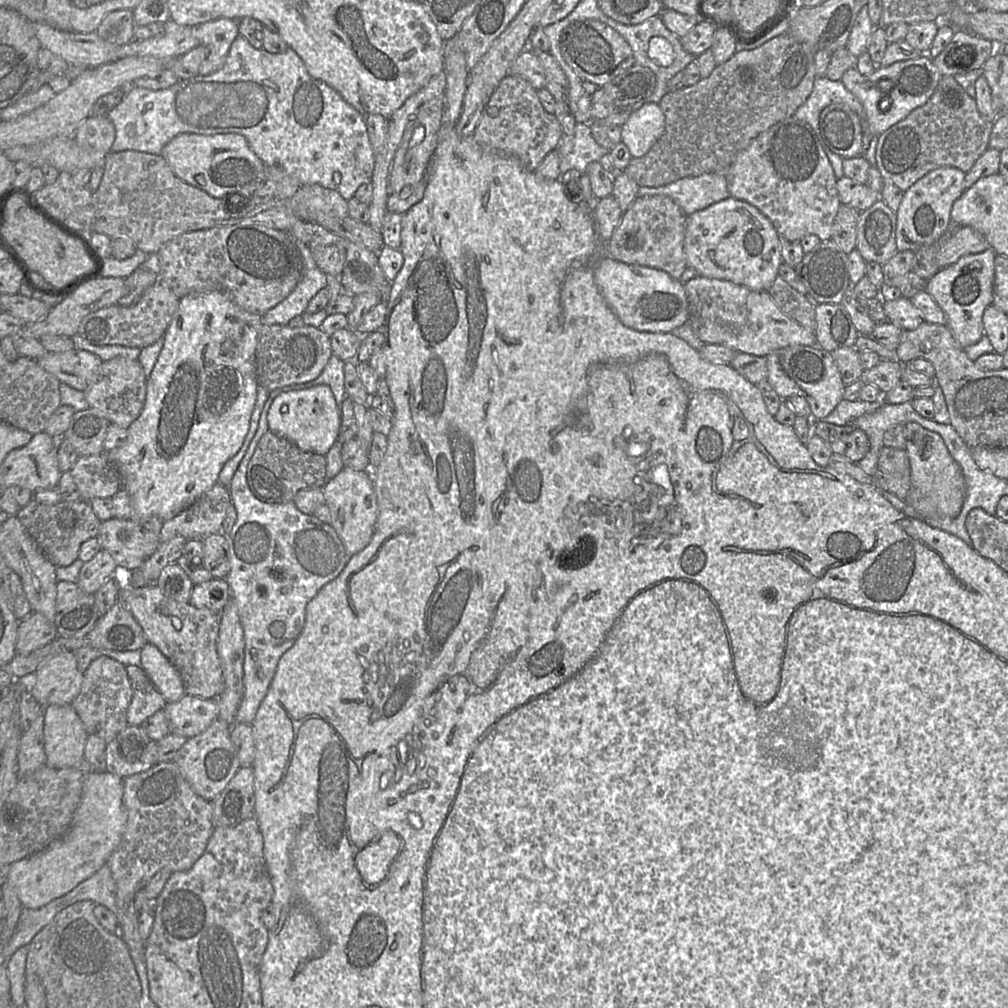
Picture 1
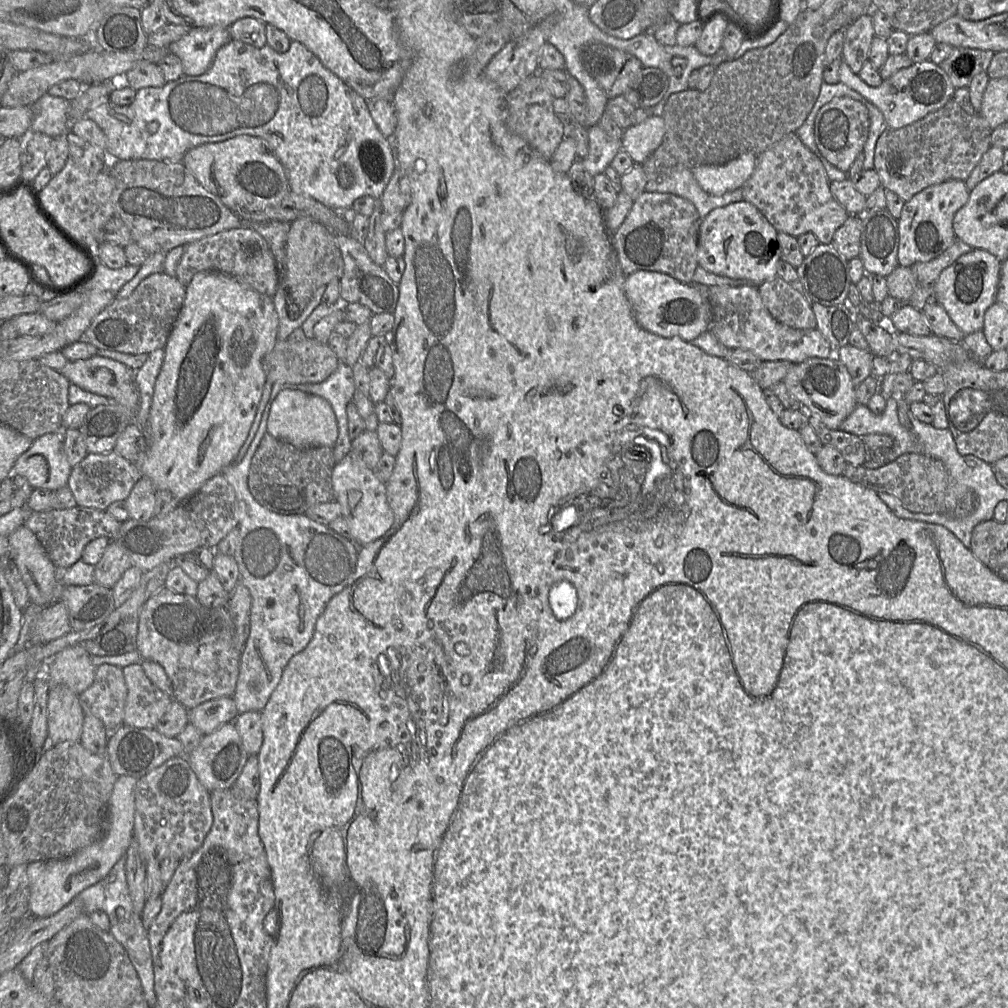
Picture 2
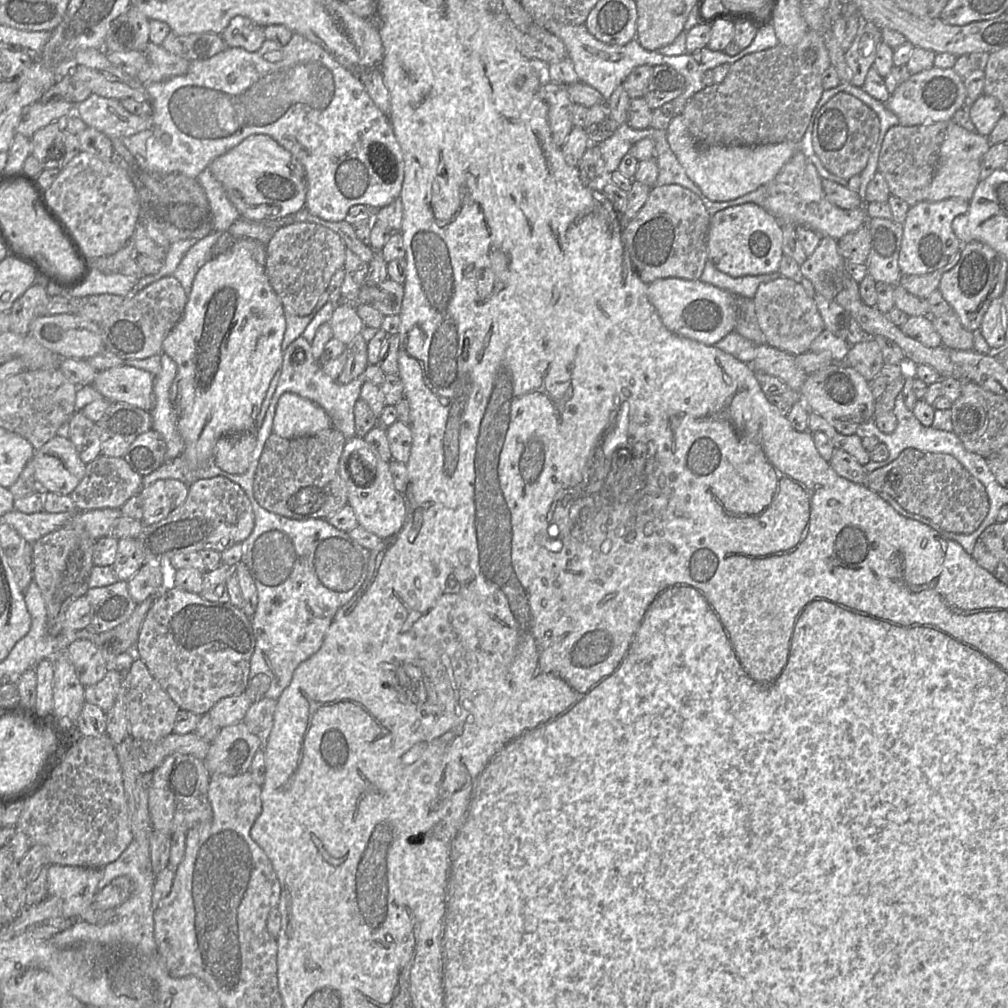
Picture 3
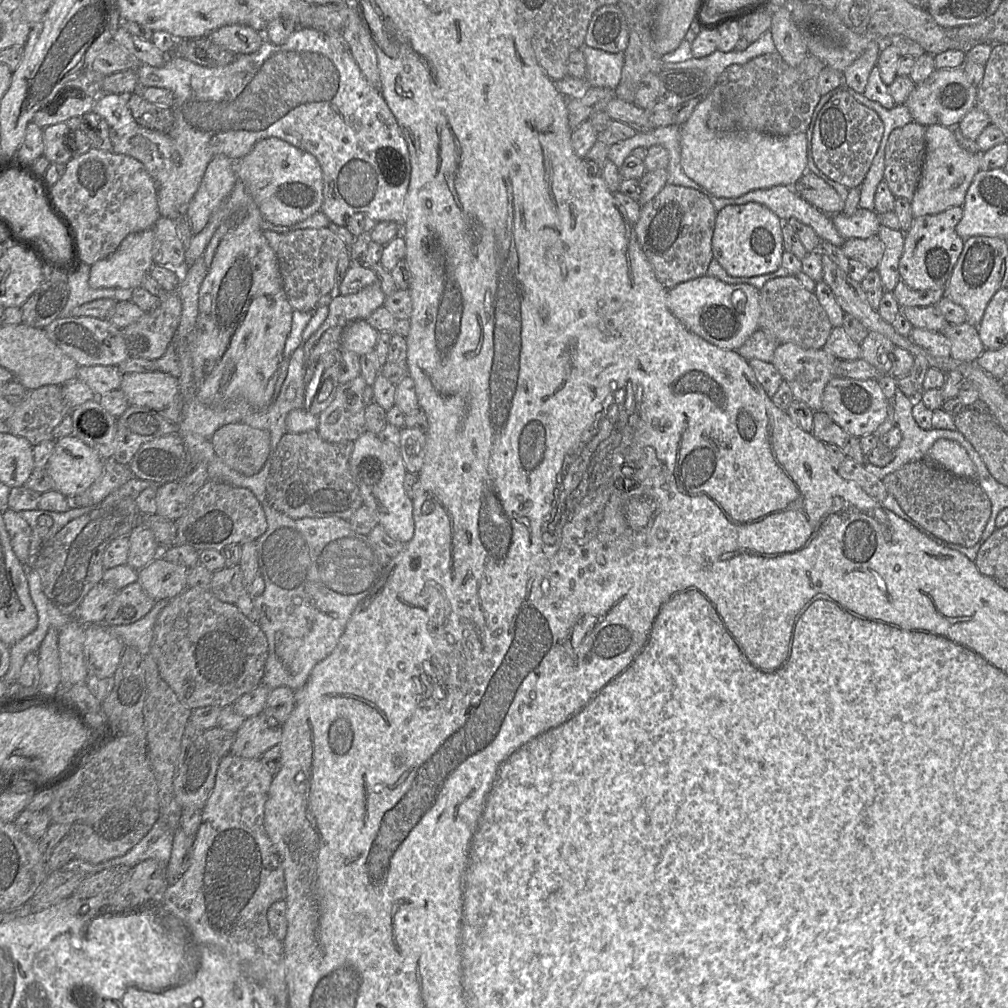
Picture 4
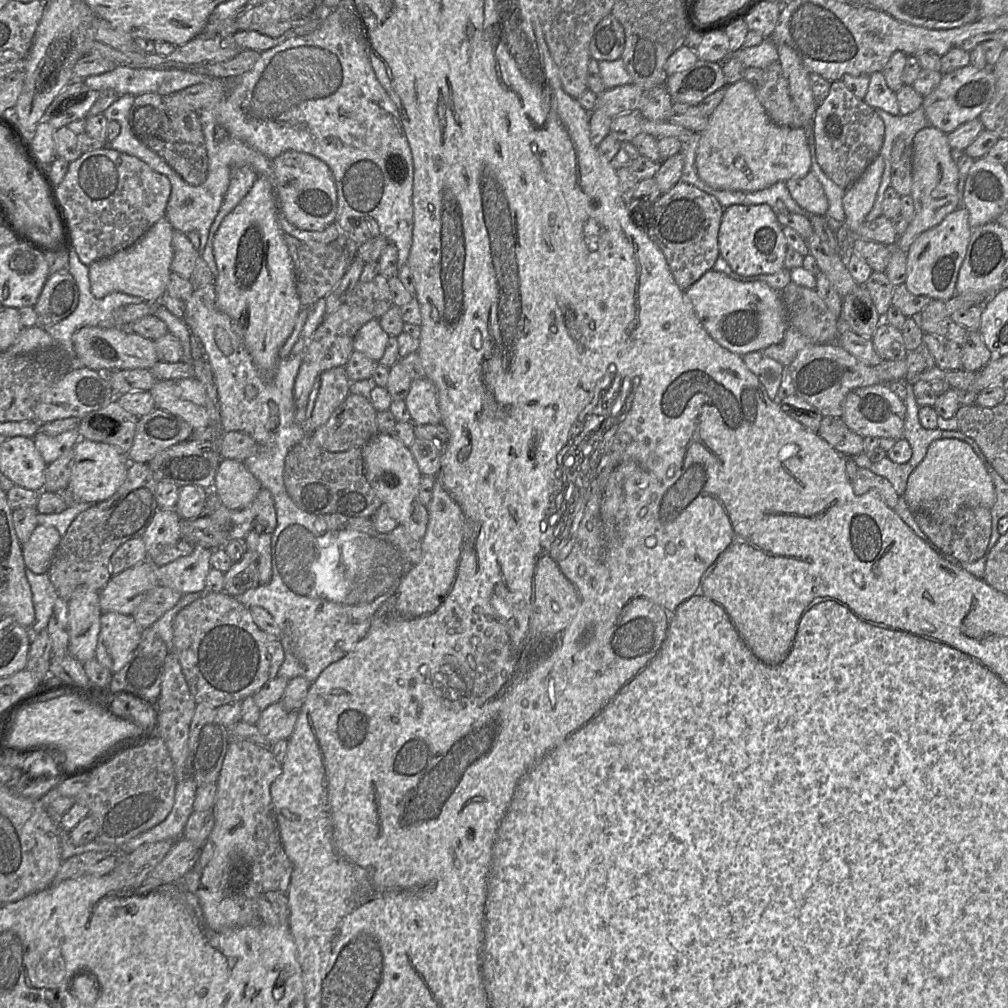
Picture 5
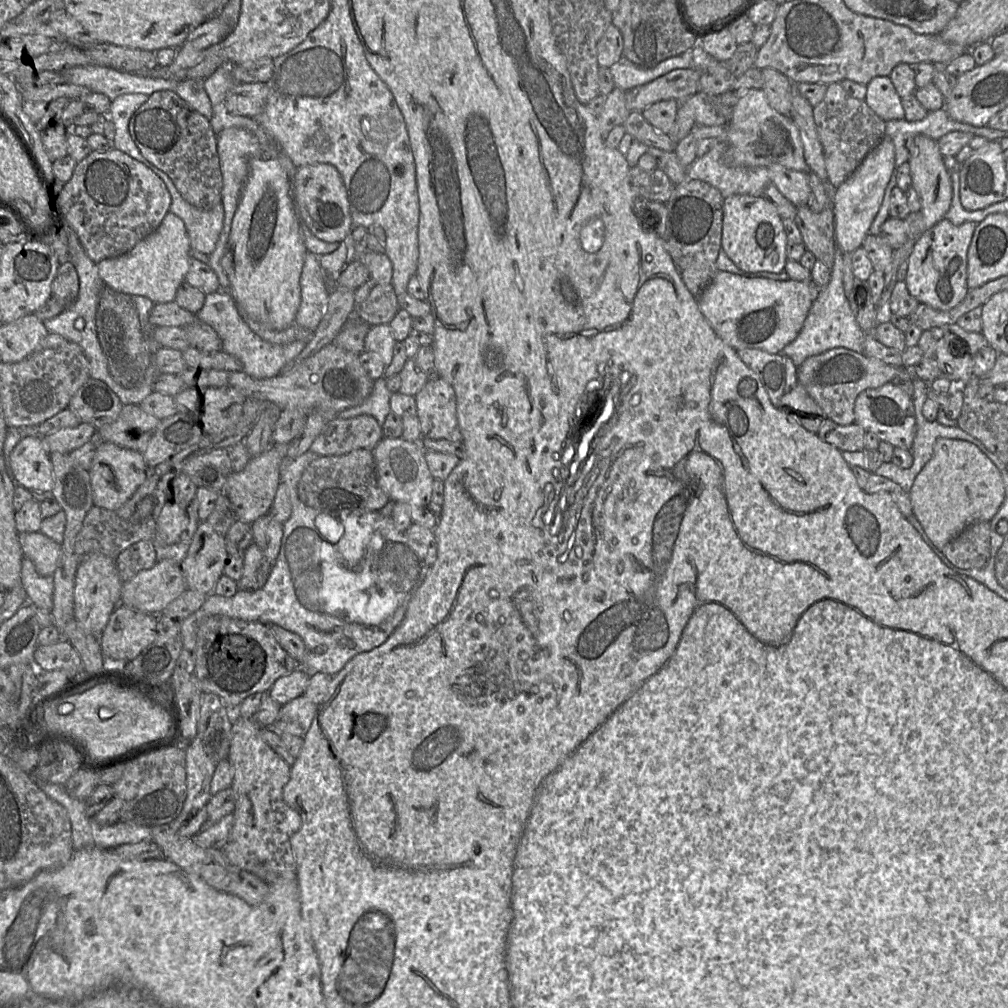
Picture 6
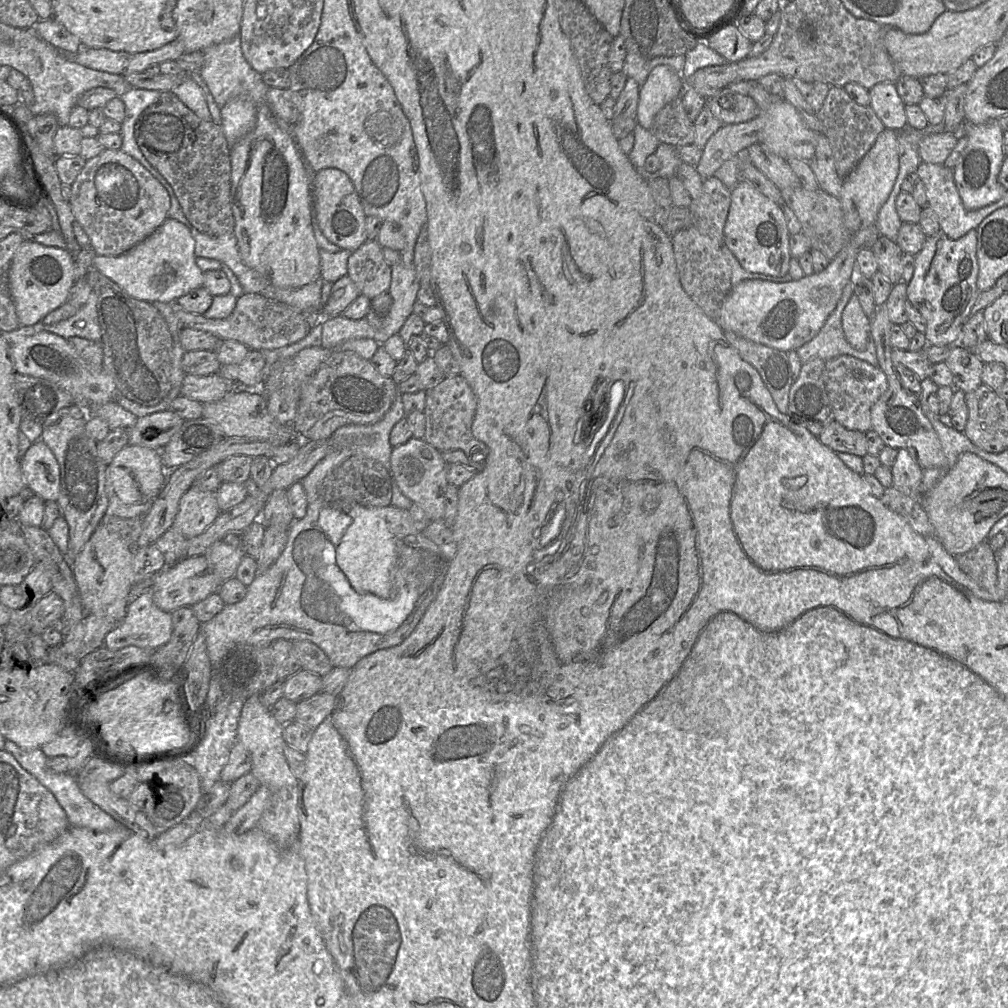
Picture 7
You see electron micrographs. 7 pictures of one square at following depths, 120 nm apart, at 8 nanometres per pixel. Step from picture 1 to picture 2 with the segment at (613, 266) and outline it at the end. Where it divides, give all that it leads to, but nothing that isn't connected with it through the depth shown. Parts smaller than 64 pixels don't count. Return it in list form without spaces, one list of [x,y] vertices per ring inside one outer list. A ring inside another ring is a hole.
[[[639,270],[626,276],[625,292],[637,323],[647,331],[665,338],[677,336],[687,342],[709,331],[712,309],[703,291],[693,283],[680,282],[663,272]]]

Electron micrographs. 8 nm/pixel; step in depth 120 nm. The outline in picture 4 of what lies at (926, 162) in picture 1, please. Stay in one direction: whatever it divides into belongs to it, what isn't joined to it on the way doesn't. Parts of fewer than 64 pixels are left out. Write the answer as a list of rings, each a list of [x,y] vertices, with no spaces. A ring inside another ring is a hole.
[[[912,121],[888,137],[884,180],[896,198],[913,200],[926,155],[925,131],[925,126]]]

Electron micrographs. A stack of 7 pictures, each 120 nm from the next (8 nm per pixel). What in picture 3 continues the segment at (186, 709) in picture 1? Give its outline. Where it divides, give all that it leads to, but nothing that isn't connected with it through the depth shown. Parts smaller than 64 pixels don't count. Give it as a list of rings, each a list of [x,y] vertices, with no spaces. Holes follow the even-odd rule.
[[[242,692],[238,695],[220,699],[208,711],[208,714],[214,725],[224,728],[241,722],[251,704],[250,699]]]

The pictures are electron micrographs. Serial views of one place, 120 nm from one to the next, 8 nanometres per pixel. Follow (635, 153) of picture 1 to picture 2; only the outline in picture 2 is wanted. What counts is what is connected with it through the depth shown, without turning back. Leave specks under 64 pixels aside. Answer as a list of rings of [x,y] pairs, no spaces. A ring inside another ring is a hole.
[[[659,114],[626,128],[621,137],[622,148],[633,162],[642,164],[659,147],[665,134],[665,121]]]

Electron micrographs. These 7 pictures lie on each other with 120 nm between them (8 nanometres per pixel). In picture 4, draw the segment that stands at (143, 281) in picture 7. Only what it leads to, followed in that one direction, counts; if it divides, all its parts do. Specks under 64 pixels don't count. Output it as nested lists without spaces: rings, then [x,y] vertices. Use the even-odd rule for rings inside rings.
[[[152,228],[129,234],[114,253],[90,266],[89,286],[93,289],[134,289],[140,287],[143,277],[149,274],[154,264],[152,257],[153,243],[154,232]]]

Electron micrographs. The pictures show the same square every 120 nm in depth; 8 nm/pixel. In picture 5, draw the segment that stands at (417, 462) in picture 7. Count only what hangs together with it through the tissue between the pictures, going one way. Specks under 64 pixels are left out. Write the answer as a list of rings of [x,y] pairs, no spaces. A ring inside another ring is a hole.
[[[378,433],[361,447],[365,476],[390,516],[403,526],[412,539],[421,541],[426,533],[429,515],[419,498],[422,473],[409,447],[390,434]]]

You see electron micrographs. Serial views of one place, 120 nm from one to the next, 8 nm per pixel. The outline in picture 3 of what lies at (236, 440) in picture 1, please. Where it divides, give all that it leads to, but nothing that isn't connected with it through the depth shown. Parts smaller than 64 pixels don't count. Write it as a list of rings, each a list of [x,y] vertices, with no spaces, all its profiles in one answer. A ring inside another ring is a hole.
[[[236,239],[228,250],[198,270],[184,313],[162,344],[162,352],[177,365],[170,400],[177,412],[178,430],[184,441],[180,456],[189,469],[198,469],[214,458],[214,448],[221,437],[254,431],[270,382],[282,364],[281,346],[286,330],[284,305],[270,285],[265,266],[254,259],[255,239]]]

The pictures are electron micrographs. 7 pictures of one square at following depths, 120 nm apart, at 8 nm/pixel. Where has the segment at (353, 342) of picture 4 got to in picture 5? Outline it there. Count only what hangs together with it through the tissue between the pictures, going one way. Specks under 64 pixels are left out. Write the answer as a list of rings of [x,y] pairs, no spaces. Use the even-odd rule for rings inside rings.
[[[373,318],[356,333],[353,347],[378,363],[385,353],[389,337],[378,319]]]

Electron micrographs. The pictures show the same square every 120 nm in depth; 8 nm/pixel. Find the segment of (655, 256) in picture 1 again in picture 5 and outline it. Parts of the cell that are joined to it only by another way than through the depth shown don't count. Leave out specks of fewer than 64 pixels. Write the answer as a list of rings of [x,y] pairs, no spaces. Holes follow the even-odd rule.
[[[679,181],[653,203],[653,218],[646,231],[665,256],[676,284],[685,291],[712,269],[719,256],[718,232],[724,208],[699,188]]]

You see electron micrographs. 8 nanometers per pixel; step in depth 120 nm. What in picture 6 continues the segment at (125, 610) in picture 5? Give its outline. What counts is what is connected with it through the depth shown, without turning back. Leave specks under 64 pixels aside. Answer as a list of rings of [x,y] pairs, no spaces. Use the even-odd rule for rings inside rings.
[[[161,560],[123,582],[120,604],[159,615],[187,588],[180,563]]]

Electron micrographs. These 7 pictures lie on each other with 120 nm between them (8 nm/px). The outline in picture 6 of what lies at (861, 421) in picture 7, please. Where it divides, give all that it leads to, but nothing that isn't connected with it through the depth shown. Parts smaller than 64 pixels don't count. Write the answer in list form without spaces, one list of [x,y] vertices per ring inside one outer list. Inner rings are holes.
[[[834,348],[807,358],[797,368],[797,380],[823,410],[827,419],[838,425],[855,423],[854,404],[857,396],[867,390],[882,387],[901,374],[913,375],[910,368],[890,366],[846,348]]]

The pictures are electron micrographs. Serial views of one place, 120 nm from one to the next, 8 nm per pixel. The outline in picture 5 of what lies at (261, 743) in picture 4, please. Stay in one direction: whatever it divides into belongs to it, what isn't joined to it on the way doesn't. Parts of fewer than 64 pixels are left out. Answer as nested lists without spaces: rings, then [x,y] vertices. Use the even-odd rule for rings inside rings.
[[[276,702],[261,711],[255,726],[272,744],[288,739],[297,721],[296,711],[287,711],[280,702]]]

